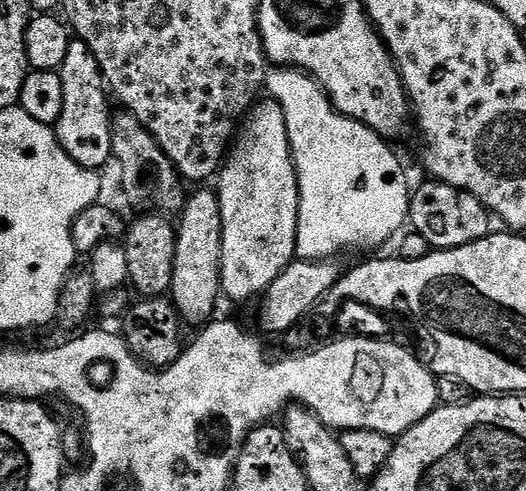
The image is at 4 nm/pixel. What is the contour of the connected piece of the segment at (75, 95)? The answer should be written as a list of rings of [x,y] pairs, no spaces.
[[[73,38],[66,49],[66,61],[62,61],[59,69],[62,77],[62,117],[54,124],[56,140],[62,149],[78,165],[87,171],[99,172],[100,167],[110,163],[112,159],[112,121],[114,111],[108,108],[110,92],[104,82],[94,53],[81,39]]]

